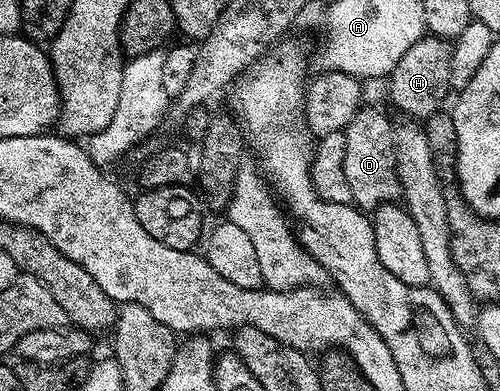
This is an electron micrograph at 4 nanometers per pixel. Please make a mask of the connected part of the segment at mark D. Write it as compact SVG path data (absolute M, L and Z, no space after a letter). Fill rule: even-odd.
M360 108L345 130L345 179L351 188L351 201L364 211L374 211L383 202L400 196L395 168L395 125L379 109Z

